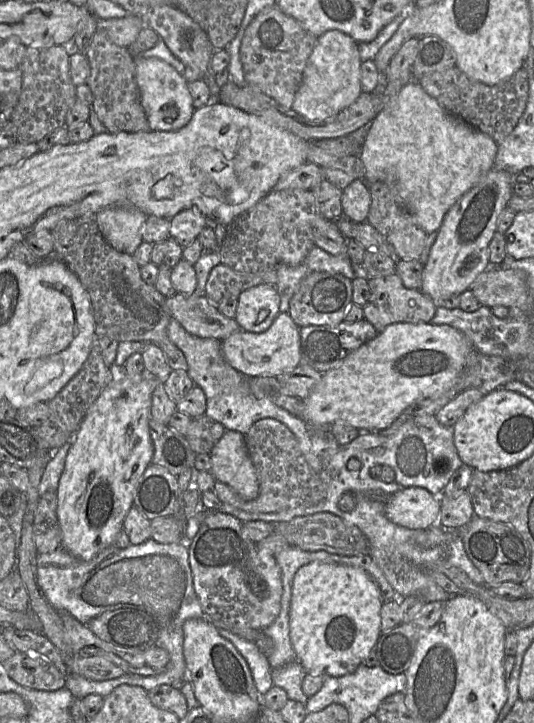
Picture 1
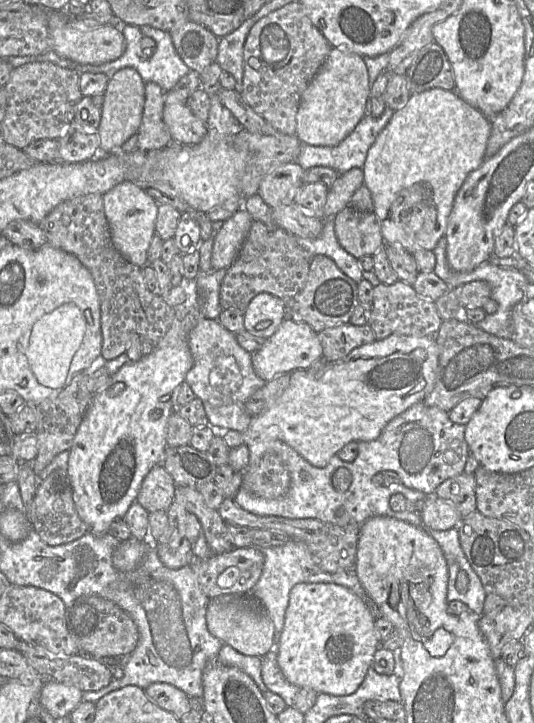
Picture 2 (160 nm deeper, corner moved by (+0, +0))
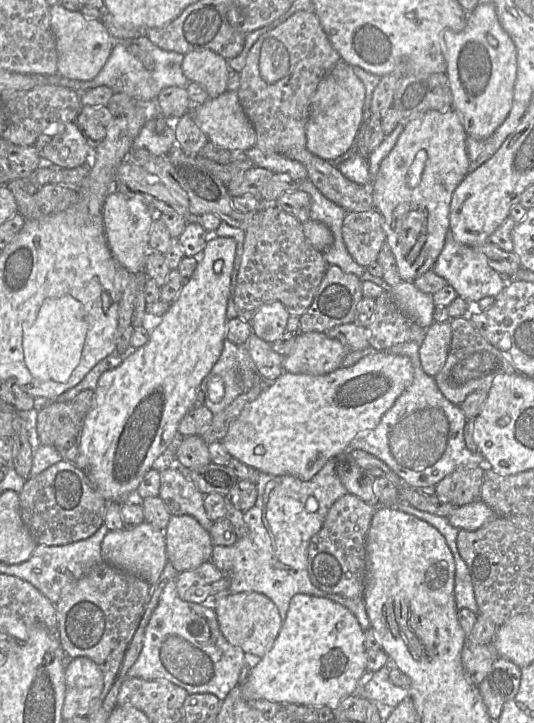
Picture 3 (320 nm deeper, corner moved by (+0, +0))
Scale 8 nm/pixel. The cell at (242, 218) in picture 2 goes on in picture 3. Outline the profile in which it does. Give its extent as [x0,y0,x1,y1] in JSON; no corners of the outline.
[76,237,236,502]

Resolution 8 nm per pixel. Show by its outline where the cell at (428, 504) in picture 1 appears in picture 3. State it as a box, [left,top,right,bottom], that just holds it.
[447,498,498,531]

